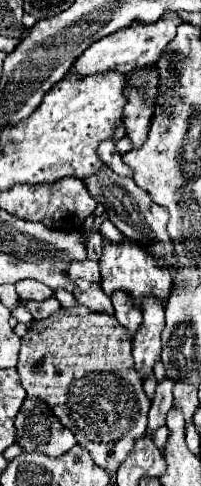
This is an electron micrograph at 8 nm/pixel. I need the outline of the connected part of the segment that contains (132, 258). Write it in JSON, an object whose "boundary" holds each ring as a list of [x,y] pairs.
{"boundary":[[[102,241],[102,257],[100,257],[100,287],[102,291],[112,297],[114,291],[124,291],[130,301],[134,303],[134,307],[138,307],[142,311],[142,303],[148,297],[154,297],[158,301],[166,301],[170,297],[172,291],[172,279],[168,273],[164,273],[162,269],[166,267],[166,261],[158,261],[152,255],[148,255],[140,245],[134,245],[132,241],[124,241],[124,243],[112,243],[112,241]]]}

